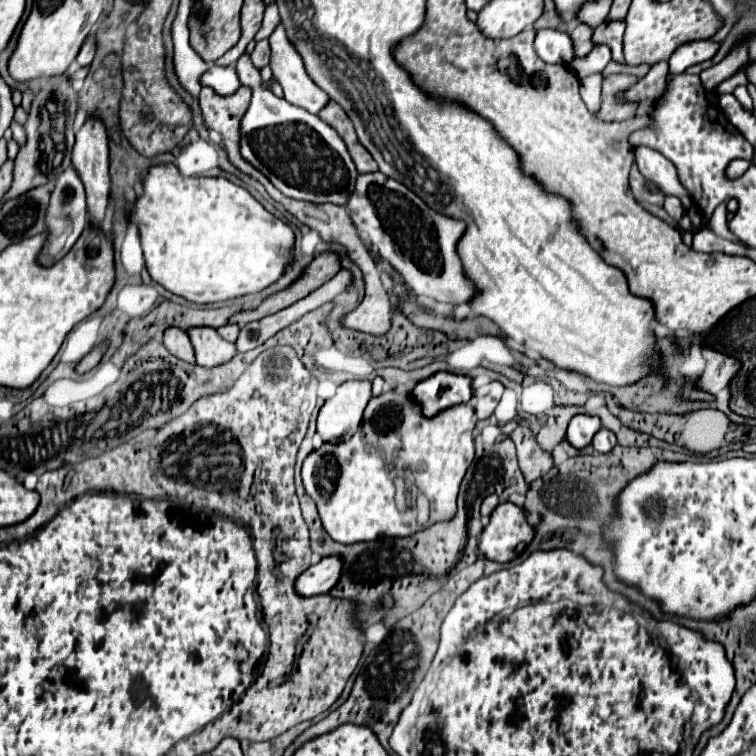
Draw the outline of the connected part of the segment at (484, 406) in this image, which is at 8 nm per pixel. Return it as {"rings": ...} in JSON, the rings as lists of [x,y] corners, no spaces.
{"rings":[[[480,378],[472,380],[472,390],[474,390],[474,412],[478,420],[484,420],[492,416],[494,408],[498,406],[504,386],[500,382],[482,382]]]}

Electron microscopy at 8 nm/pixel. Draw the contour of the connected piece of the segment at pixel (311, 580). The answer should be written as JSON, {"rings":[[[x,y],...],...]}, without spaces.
{"rings":[[[322,558],[318,564],[310,566],[308,570],[304,570],[298,578],[296,578],[296,594],[300,596],[318,596],[318,594],[326,594],[332,590],[332,586],[336,586],[336,578],[340,576],[340,558]]]}

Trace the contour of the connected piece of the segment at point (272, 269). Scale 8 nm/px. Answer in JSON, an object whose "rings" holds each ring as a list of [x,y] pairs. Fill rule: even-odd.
{"rings":[[[156,164],[148,170],[142,180],[142,194],[130,208],[130,222],[138,228],[146,270],[152,280],[194,304],[212,304],[244,294],[256,294],[276,282],[292,260],[294,232],[282,220],[266,212],[248,190],[222,176],[186,178],[174,164]],[[276,246],[284,246],[286,254],[276,254]]]}

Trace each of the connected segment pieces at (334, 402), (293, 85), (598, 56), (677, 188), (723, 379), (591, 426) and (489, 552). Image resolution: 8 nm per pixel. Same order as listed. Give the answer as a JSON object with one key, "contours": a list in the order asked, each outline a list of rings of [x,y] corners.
{"contours":[[[[350,380],[338,386],[338,392],[320,408],[316,432],[322,442],[340,442],[350,438],[362,422],[362,412],[372,398],[372,384]]],[[[282,24],[276,26],[268,42],[272,52],[270,68],[276,82],[284,90],[284,98],[294,106],[300,106],[312,114],[318,114],[330,102],[330,96],[308,78],[302,58],[290,46]]],[[[596,44],[594,50],[592,50],[586,58],[576,58],[576,60],[572,60],[570,68],[574,70],[574,74],[576,74],[578,78],[584,78],[584,74],[602,72],[610,60],[612,60],[610,48],[608,48],[606,44]]],[[[646,146],[636,148],[634,154],[636,154],[636,164],[638,164],[638,168],[640,168],[640,172],[646,180],[656,184],[660,188],[660,192],[680,198],[680,202],[684,206],[684,216],[680,218],[678,224],[684,230],[692,230],[692,222],[688,218],[688,210],[692,208],[692,198],[684,190],[684,186],[680,184],[674,164],[670,160],[666,160],[660,152],[656,152],[652,148],[646,148]]],[[[702,350],[702,356],[706,360],[706,368],[696,380],[696,386],[708,394],[718,394],[722,388],[728,386],[740,362],[724,354],[716,354],[716,350]]],[[[578,414],[570,420],[568,432],[566,432],[566,440],[576,448],[576,450],[584,450],[594,434],[602,428],[600,418],[598,416],[586,416],[586,414]]],[[[502,502],[490,514],[490,522],[482,532],[480,552],[494,562],[514,560],[534,538],[534,526],[528,522],[524,508]]]]}

